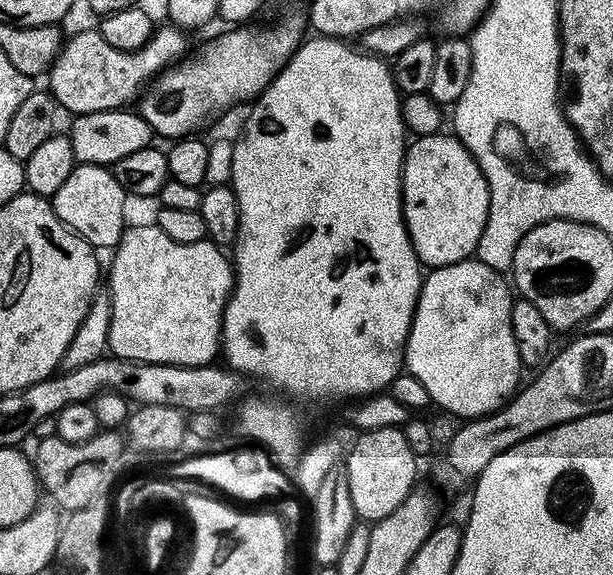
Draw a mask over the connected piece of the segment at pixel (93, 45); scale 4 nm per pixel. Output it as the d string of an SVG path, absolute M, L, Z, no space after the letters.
M176 26L158 27L153 37L139 50L115 50L103 42L100 31L77 32L62 43L47 73L48 91L62 109L73 116L125 108L142 95L143 89L154 78L160 77L170 65L178 63L190 51L186 33Z

